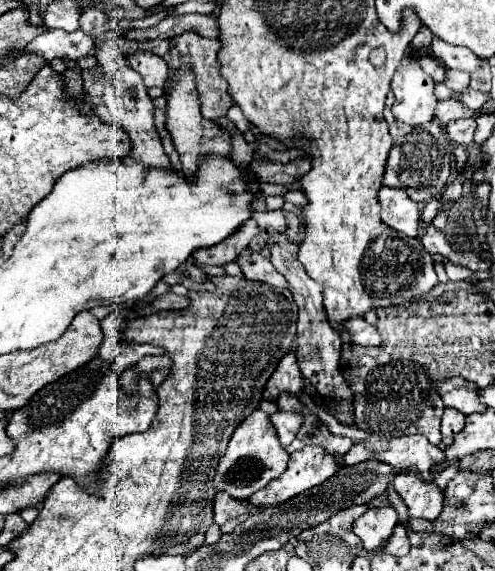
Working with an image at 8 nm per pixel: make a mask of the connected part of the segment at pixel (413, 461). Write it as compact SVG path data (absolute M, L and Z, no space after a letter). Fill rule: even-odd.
M369 436L355 444L343 456L342 465L353 466L363 460L387 462L393 468L415 468L421 478L429 478L431 468L445 462L445 454L439 446L433 446L425 436L401 436L401 438L375 438Z

